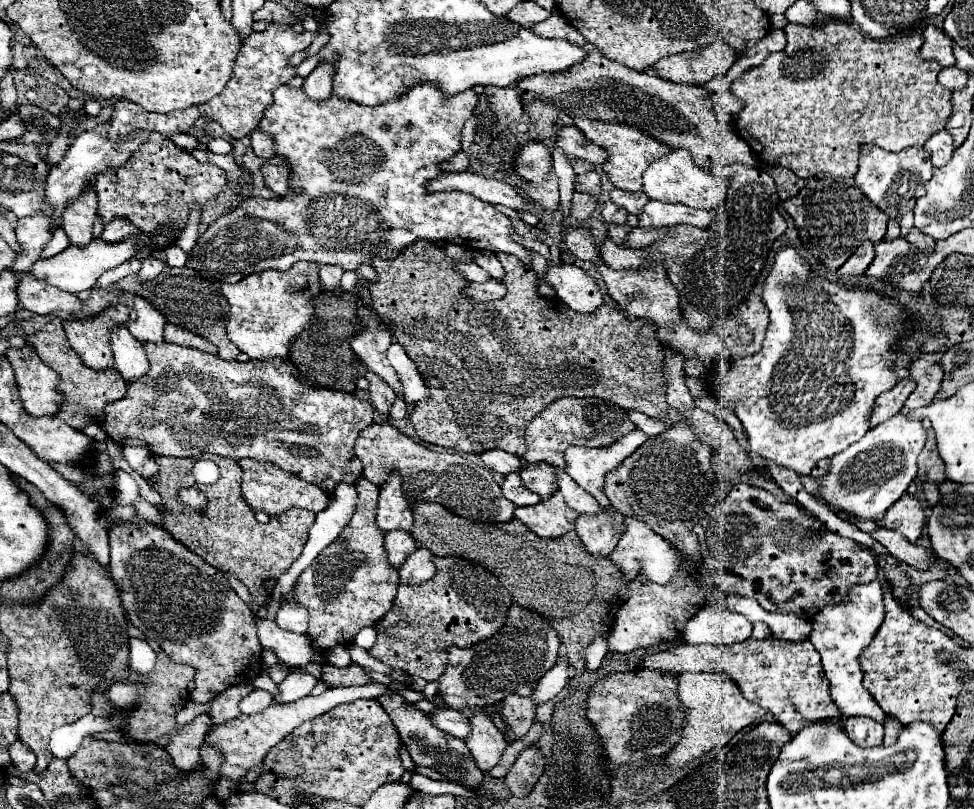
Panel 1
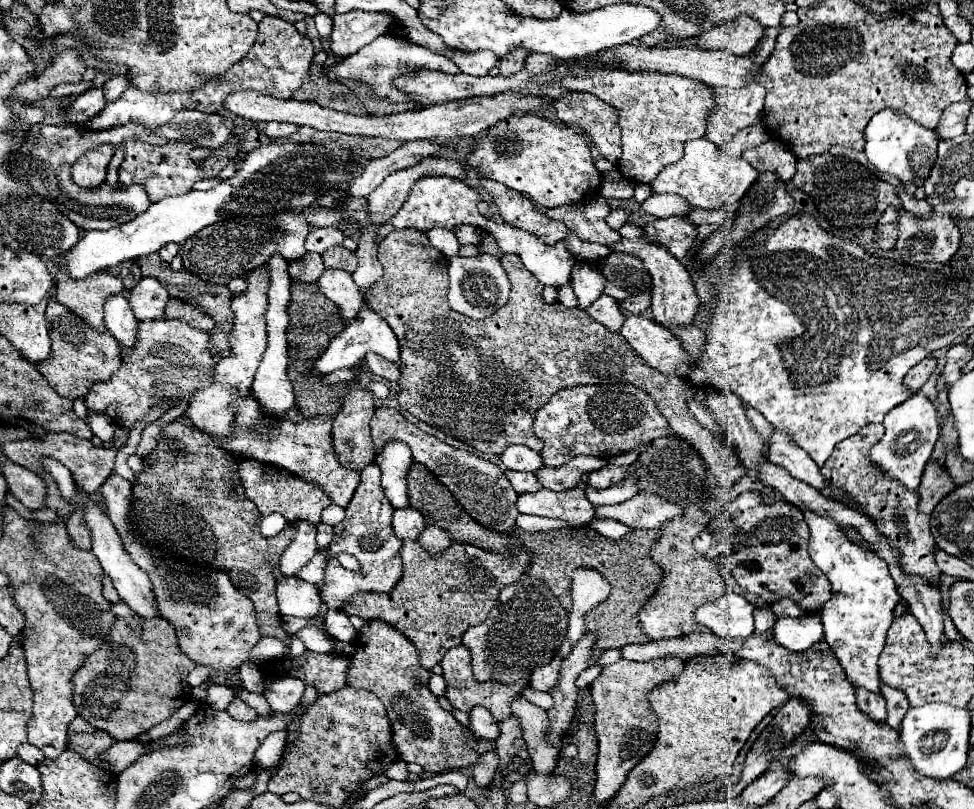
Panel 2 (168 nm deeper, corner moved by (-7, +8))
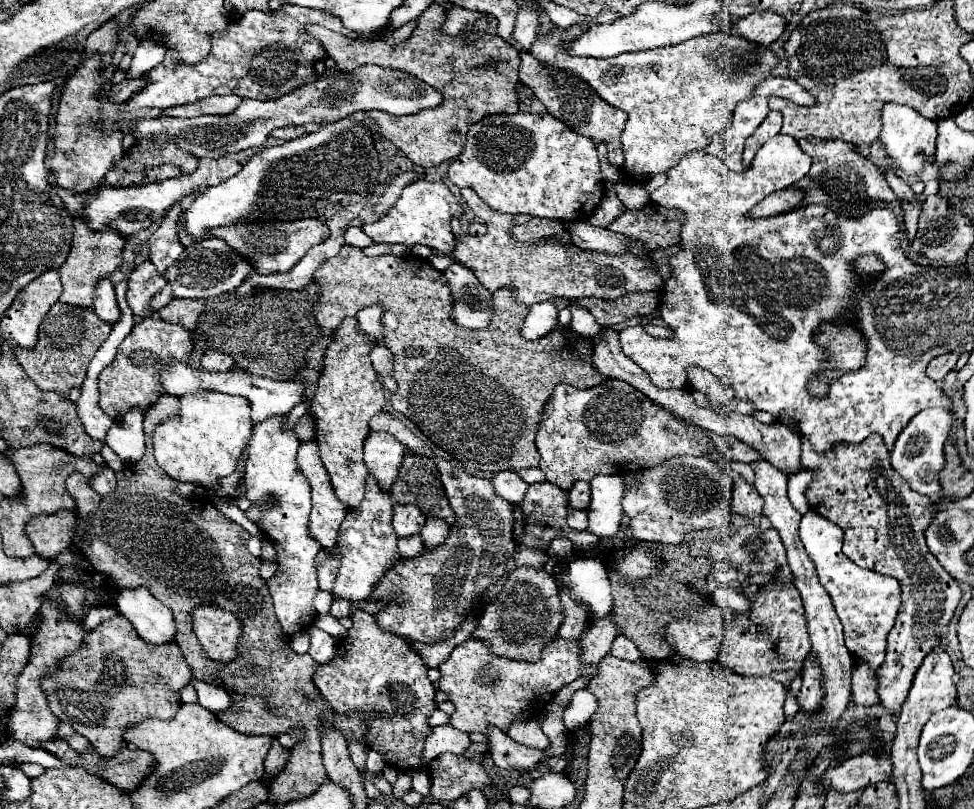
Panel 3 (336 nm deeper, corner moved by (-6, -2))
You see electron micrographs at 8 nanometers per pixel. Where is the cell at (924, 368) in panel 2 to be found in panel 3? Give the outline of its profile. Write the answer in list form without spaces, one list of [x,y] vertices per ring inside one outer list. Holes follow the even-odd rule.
[[[950,352],[950,354],[942,354],[942,356],[934,358],[934,360],[928,364],[928,368],[926,368],[926,376],[928,376],[930,380],[934,380],[934,382],[944,380],[944,376],[946,376],[950,370],[954,370],[956,360],[958,360],[958,352]]]

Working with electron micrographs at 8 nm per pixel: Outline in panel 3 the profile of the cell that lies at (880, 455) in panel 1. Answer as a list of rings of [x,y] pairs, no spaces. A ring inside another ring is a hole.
[[[926,408],[918,412],[906,428],[898,434],[894,448],[890,450],[890,464],[892,468],[910,484],[910,488],[918,494],[930,496],[932,502],[938,502],[940,498],[940,484],[938,484],[938,472],[944,466],[944,442],[950,434],[952,426],[952,412],[944,408]]]

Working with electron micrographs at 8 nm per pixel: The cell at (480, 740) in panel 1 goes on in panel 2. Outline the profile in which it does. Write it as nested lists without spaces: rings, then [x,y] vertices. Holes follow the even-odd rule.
[[[495,750],[479,756],[477,762],[479,764],[473,764],[473,782],[475,782],[475,786],[485,788],[485,786],[489,786],[489,782],[493,778],[493,772],[495,772],[495,766],[497,766]]]

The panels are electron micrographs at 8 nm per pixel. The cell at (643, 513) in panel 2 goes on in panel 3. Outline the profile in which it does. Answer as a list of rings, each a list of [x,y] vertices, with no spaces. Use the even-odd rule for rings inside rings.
[[[682,456],[656,468],[640,472],[640,484],[622,500],[622,510],[630,518],[626,530],[638,542],[680,544],[684,534],[700,528],[728,526],[732,482],[710,458]]]

